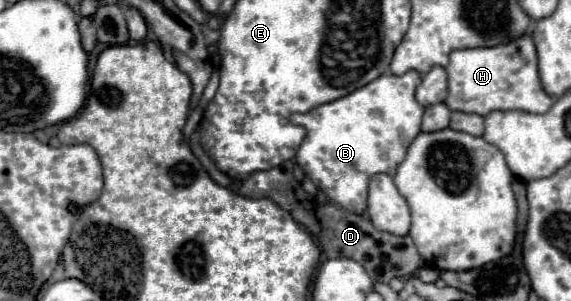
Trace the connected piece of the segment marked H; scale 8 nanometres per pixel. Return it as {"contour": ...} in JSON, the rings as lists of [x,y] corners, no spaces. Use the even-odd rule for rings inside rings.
{"contour":[[[530,33],[526,37],[520,37],[518,41],[512,41],[508,45],[500,45],[494,49],[464,49],[450,53],[450,63],[446,67],[448,73],[448,97],[446,105],[450,111],[464,111],[464,113],[476,113],[486,117],[492,111],[526,111],[526,113],[546,113],[554,99],[542,89],[538,79],[538,65],[536,65],[536,49]]]}

